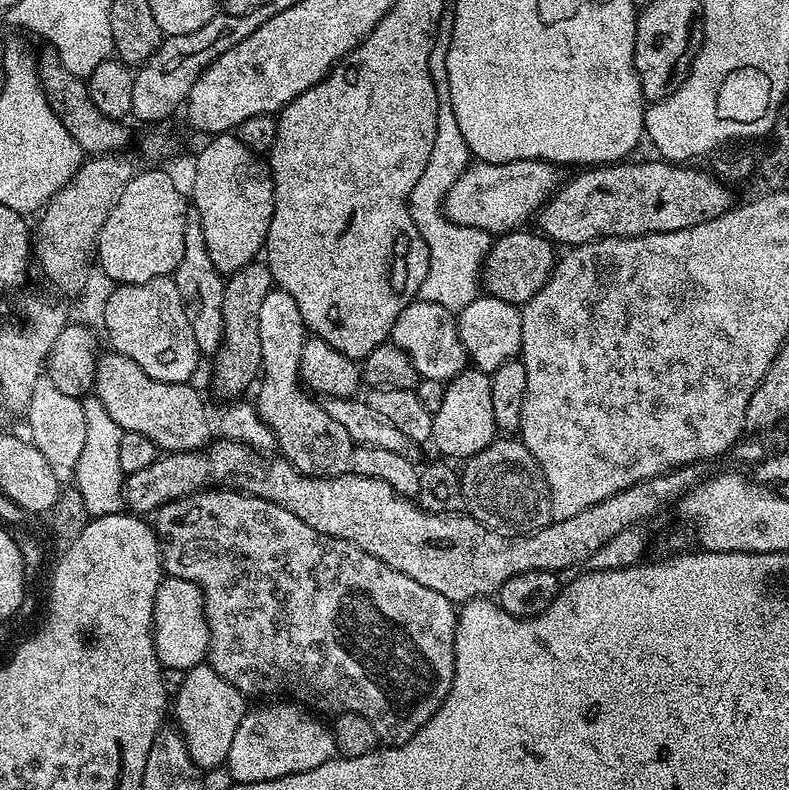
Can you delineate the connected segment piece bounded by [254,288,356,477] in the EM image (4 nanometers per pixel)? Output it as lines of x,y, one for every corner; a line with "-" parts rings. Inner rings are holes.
277,288
266,294
258,314
258,334
262,343
268,346
268,351
254,403
259,416
276,436
279,453
307,476
347,475
351,471
356,445
350,434
326,413
318,400
316,402
308,398
309,393
303,388
300,366
302,346
307,340
308,331
301,310
290,294

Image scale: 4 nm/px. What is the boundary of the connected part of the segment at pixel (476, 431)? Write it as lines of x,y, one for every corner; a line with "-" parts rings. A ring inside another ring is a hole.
475,366
465,367
464,371
457,374
453,380
447,381
446,398
442,398
442,406
432,414
431,443
436,444
437,450
441,452
437,453
441,457
464,462
469,456
476,456
497,439
494,406
490,399
491,381
489,373
481,372

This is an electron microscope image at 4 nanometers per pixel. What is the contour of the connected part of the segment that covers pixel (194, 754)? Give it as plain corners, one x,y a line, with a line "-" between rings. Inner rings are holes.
206,662
185,671
182,690
170,704
171,715
176,715
175,727
186,742
190,758
201,770
227,765
230,746
245,711
245,696

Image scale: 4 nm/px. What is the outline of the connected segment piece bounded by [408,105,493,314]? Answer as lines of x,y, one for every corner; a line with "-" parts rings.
450,105
448,110
444,110
444,132
434,132
434,150
430,150
426,170
422,170
422,178
418,178
410,194
408,209
430,254
430,266
420,287
419,299
426,302
444,300
446,310
458,314
470,306
470,302
474,302
481,291
482,265
492,249
493,237
477,228
455,224
444,214
444,199
450,186
454,186
454,182
468,169
470,163
466,138
462,138
462,132
452,132
453,118
454,106

